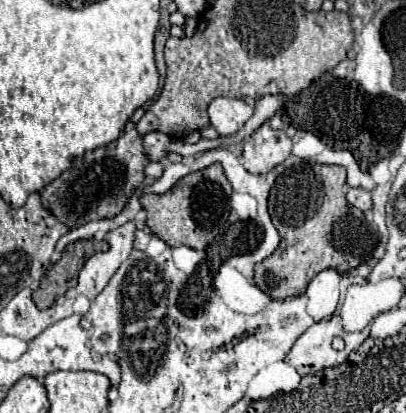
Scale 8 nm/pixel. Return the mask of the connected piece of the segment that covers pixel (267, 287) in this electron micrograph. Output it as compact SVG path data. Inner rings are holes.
M299 163L285 169L275 181L277 203L271 203L271 219L281 235L281 243L273 255L263 259L255 265L255 285L267 293L269 297L285 299L305 293L309 281L323 269L335 269L339 273L351 271L361 263L367 263L373 257L377 247L377 237L371 231L363 211L349 205L345 199L347 183L345 183L345 169L339 165L313 165L313 163Z

